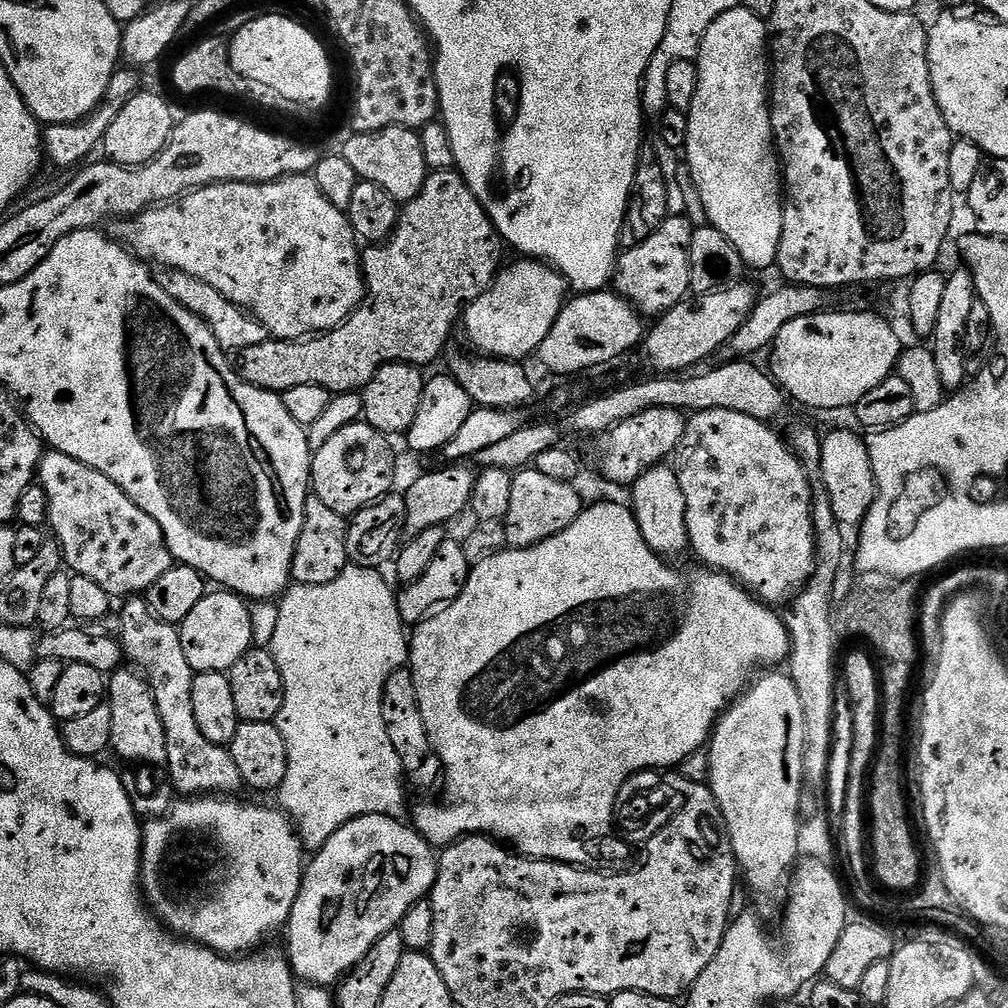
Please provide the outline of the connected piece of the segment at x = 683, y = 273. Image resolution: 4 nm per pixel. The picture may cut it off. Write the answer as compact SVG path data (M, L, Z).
M687 215L669 216L662 222L662 226L657 232L650 234L650 238L646 238L646 242L627 249L617 259L614 269L615 291L645 317L659 317L689 295L688 251L694 224L691 224L688 219Z

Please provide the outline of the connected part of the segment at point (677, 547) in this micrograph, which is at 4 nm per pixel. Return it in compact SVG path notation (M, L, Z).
M661 462L636 479L631 485L632 501L630 507L638 522L638 530L642 538L646 538L646 546L660 556L673 558L689 551L688 531L686 530L686 498L682 494L682 486L676 477L675 467Z

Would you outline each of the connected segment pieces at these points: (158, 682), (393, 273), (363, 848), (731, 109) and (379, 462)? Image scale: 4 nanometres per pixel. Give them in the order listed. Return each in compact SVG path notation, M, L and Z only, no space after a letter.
M128 598L118 608L120 618L120 647L124 649L127 663L148 681L154 694L154 706L158 706L158 718L162 718L162 730L166 730L166 771L170 783L177 793L184 798L199 798L209 794L236 794L245 787L238 766L234 766L231 751L225 745L206 742L202 730L198 730L198 721L194 718L194 673L190 662L186 662L186 653L182 651L182 638L177 625L168 624L156 617L144 598Z
M455 170L451 172L429 171L426 182L422 186L420 193L401 207L400 222L396 225L395 233L391 239L385 243L368 246L363 249L362 271L364 273L366 291L359 305L351 312L347 320L345 320L340 327L334 328L330 332L321 332L311 338L302 340L278 340L269 338L269 340L262 342L258 346L250 346L246 350L242 350L238 354L238 371L240 376L248 384L253 384L259 388L265 388L271 392L279 392L281 394L286 390L292 389L293 386L322 386L327 392L339 394L342 392L360 392L368 385L370 378L374 378L374 374L382 366L386 366L387 364L402 363L414 364L417 366L432 364L440 355L442 355L441 357L445 355L444 347L447 346L448 339L452 336L452 327L454 327L455 324L457 327L458 321L462 316L462 309L465 305L473 304L473 302L492 285L493 280L496 279L498 275L496 259L498 259L503 252L506 252L505 245L498 239L498 233L492 224L491 218L486 214L484 207L478 202L478 198L474 198L470 186L460 177L460 173Z
M395 816L354 818L339 828L307 861L298 898L286 925L286 959L301 981L332 986L343 980L385 934L399 929L400 919L419 900L431 893L436 881L437 853L415 827L404 822Z
M743 6L734 10L726 10L706 30L706 38L702 38L700 56L694 61L698 70L698 91L694 93L694 102L690 106L688 114L688 137L683 151L686 156L686 172L692 175L692 184L696 187L696 196L708 215L707 223L718 229L738 250L738 254L744 259L745 265L752 268L772 268L778 254L778 242L782 238L782 214L784 213L784 197L782 195L782 165L778 159L778 153L774 147L772 138L772 109L770 107L770 41L768 39L768 25L765 20L758 18L758 14L750 14Z
M357 422L338 430L322 450L312 458L311 491L330 510L342 517L351 518L382 496L393 491L392 479L396 476L396 456L392 453L389 437L370 425Z

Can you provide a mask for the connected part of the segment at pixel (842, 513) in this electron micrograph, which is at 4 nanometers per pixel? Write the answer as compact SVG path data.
M848 428L825 431L820 442L820 479L830 498L834 518L841 526L863 524L870 506L874 506L876 501L876 479L868 453L868 441L863 435L859 436L859 431L856 432Z

